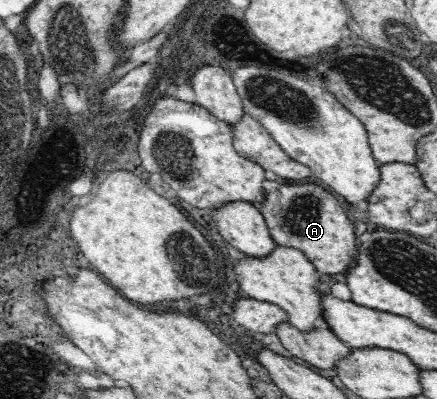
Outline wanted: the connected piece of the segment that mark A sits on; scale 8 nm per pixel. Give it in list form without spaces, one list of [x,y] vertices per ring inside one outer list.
[[[287,182],[277,191],[270,191],[268,199],[259,206],[271,236],[281,247],[302,251],[317,268],[327,275],[347,273],[357,265],[357,233],[345,206],[330,192],[313,183]]]

